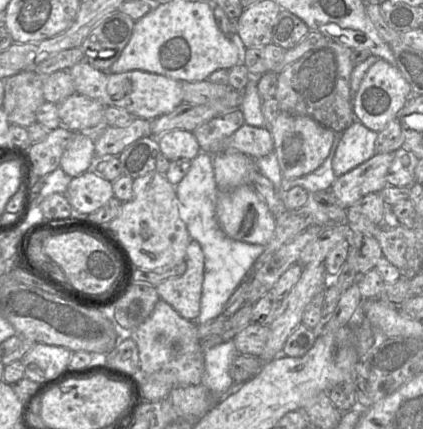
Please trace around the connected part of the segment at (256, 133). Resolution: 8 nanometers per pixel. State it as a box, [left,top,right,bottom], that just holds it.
[219,124,274,158]

